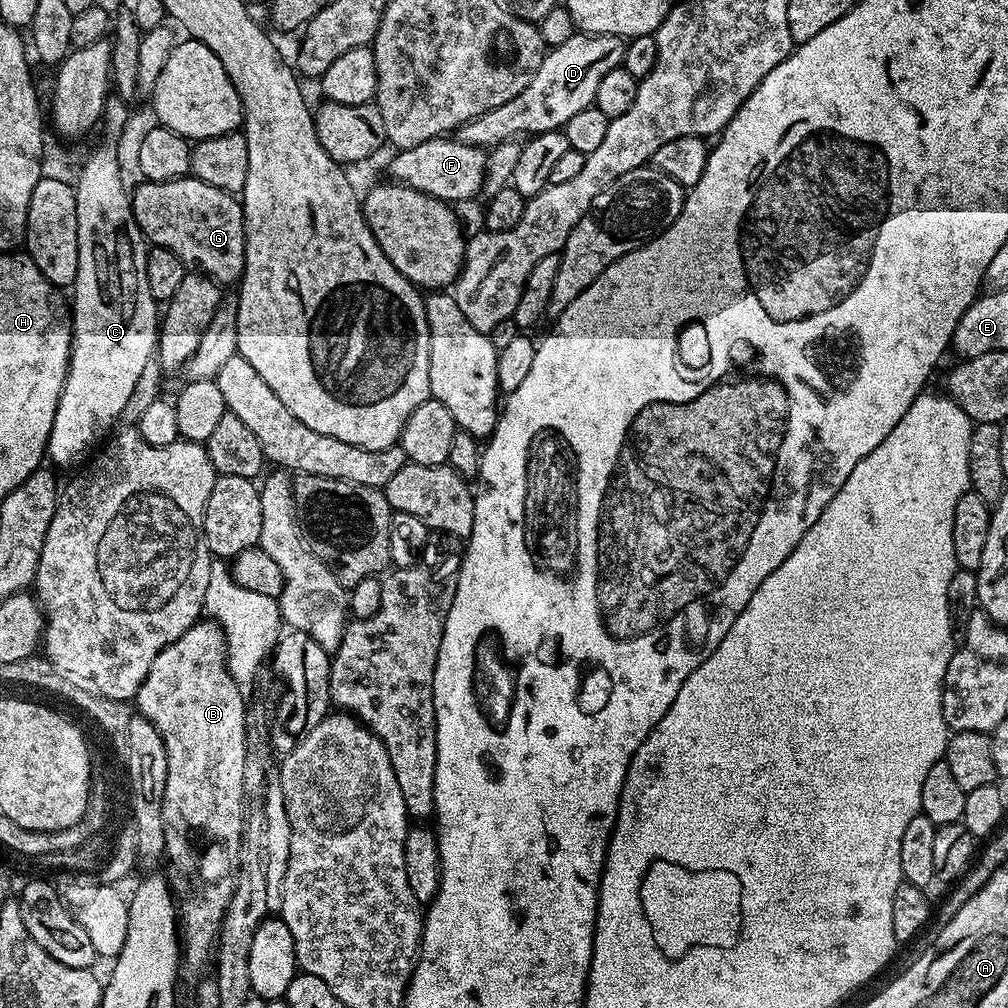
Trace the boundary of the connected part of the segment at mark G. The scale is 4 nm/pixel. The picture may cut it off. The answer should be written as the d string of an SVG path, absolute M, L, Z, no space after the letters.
M189 174L181 180L154 182L144 180L131 193L132 213L140 231L149 245L165 248L174 254L189 269L198 270L221 286L235 285L244 274L244 206L233 193L218 190L218 186L206 186Z

